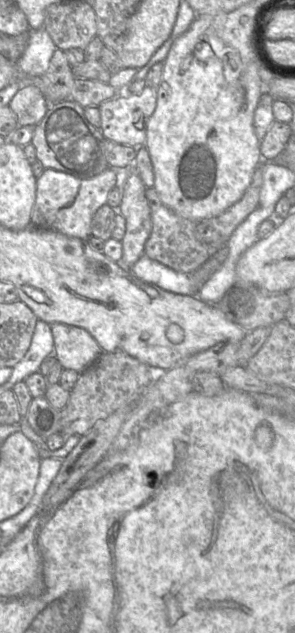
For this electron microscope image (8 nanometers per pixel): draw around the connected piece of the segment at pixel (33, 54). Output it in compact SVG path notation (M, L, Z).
M43 28L29 30L27 46L18 59L19 70L27 76L42 76L46 73L57 46Z

